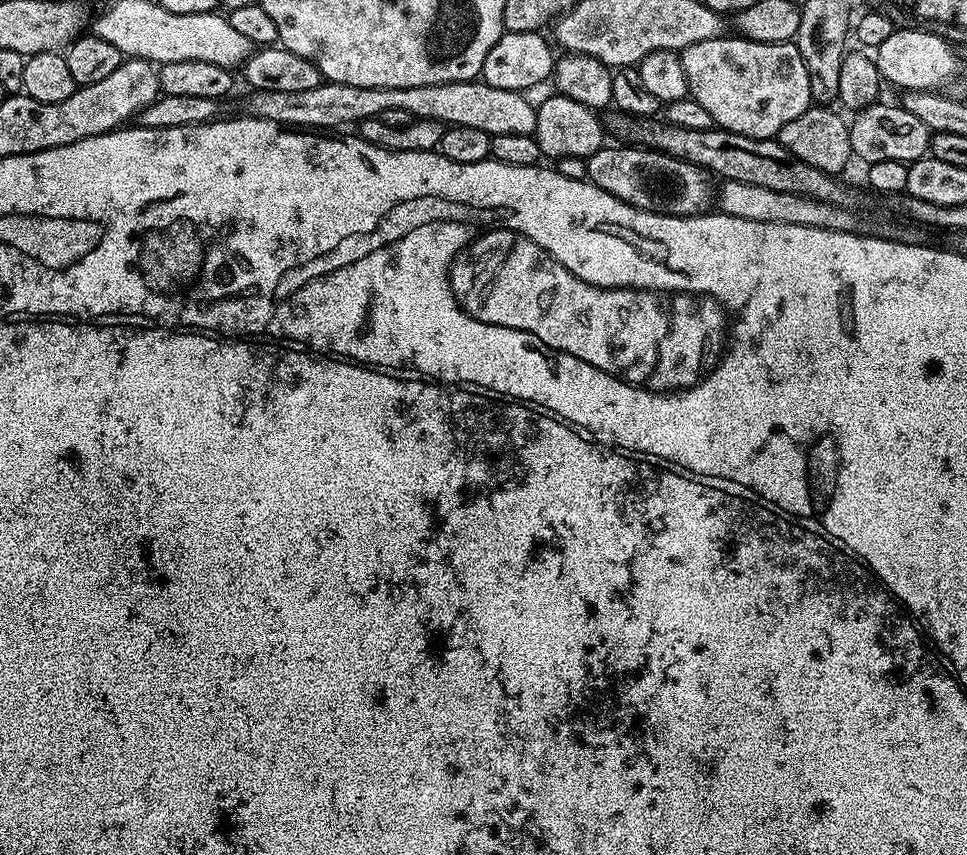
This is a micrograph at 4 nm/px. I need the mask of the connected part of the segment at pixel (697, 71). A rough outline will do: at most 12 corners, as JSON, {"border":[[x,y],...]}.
{"border":[[795,43],[679,53],[713,125],[779,137],[813,107]]}

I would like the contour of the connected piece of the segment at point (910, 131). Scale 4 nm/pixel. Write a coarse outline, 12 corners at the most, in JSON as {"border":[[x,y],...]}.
{"border":[[870,104],[851,117],[853,157],[908,164],[929,155],[926,122]]}

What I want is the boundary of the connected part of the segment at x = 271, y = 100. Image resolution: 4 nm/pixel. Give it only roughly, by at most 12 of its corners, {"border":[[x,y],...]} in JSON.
{"border":[[479,79],[409,88],[321,82],[256,90],[259,120],[313,130],[406,110],[418,120],[533,135],[525,93]]}

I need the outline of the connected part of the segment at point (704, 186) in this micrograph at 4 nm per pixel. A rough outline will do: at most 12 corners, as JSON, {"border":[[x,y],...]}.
{"border":[[599,148],[587,179],[630,206],[702,216],[712,173],[648,148]]}

